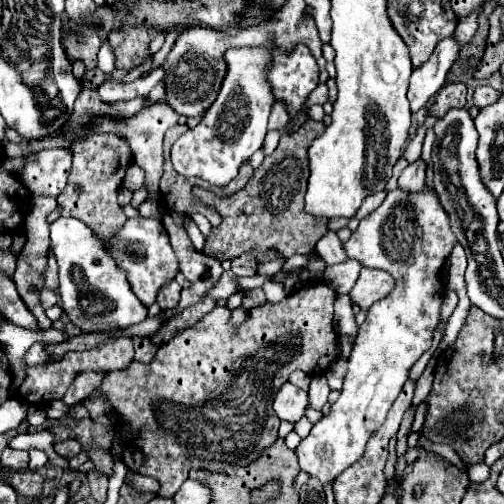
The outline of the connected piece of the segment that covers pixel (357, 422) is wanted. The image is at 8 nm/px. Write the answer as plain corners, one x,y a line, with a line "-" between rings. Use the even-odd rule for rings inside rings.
402,189
388,191
382,205
366,215
344,243
350,259
360,261
364,267
392,273
398,285
388,297
368,309
366,321
360,325
354,349
348,357
348,373
340,399
296,447
300,469
310,477
330,485
340,471
362,457
366,441
372,431
384,425
412,365
432,349
432,335
438,325
444,295
444,283
436,263
446,263
454,243
456,237
450,229
448,215
438,195
430,189
422,193
406,193

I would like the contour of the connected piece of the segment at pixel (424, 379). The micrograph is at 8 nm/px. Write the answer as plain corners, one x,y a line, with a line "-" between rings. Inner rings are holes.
432,357
427,364
422,376
416,383
416,389
412,400
412,405
416,408
422,401
424,401
432,389
434,369
437,362
437,359

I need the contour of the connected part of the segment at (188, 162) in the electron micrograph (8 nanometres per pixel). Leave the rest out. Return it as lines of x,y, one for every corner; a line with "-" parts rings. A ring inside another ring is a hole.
276,45
240,47
228,49
224,61
228,65
218,99
206,111
206,117
190,131
186,131
172,145
172,165
186,177
200,177
212,185
228,185
244,161
262,147
266,137
268,115
276,99
272,99
272,87
268,87
268,63
272,63
272,51

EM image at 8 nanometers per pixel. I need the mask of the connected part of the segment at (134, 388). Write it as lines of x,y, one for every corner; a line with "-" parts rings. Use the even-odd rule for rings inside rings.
320,279
306,281
284,301
250,309
246,323
236,333
226,327
226,307
214,307
196,325
186,327
182,335
176,333
168,343
160,345
150,365
132,361
126,371
112,371
104,377
98,391
104,393
116,413
130,423
132,441
146,455
140,473
160,481
156,495
172,497
192,467
206,471
246,467
278,439
280,419
276,419
272,411
274,393
288,381
290,373
302,369
308,375
320,375
338,359
332,317
334,291

